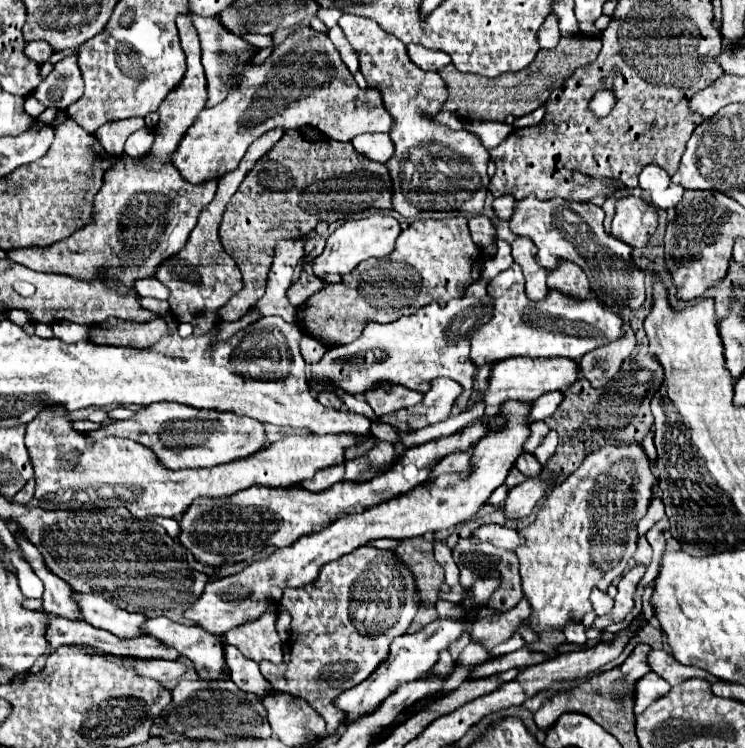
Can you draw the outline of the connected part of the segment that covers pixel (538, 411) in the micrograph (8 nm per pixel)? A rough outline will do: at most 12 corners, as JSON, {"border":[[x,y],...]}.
{"border":[[560,391],[532,403],[530,423],[550,417],[562,401]]}

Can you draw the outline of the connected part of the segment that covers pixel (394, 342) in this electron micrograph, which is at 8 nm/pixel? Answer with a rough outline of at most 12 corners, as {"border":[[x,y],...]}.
{"border":[[466,295],[330,347],[312,375],[352,395],[380,381],[474,395]]}

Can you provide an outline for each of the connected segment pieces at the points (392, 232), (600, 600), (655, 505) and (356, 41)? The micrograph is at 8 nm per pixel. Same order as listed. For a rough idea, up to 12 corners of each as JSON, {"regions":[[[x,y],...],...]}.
{"regions":[[[378,213],[346,221],[312,261],[318,279],[392,253],[400,225]],[[598,589],[592,593],[596,615],[606,615],[612,609],[612,599]],[[654,499],[638,521],[638,535],[646,535],[664,517],[664,505]],[[342,15],[368,87],[394,117],[392,209],[480,213],[476,135],[432,121],[438,73],[376,21]]]}

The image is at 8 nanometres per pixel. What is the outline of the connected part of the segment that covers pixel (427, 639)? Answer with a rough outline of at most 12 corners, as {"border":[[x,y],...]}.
{"border":[[464,619],[396,637],[390,657],[334,705],[346,723],[370,715],[400,685],[426,675]]}

